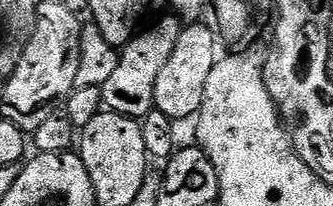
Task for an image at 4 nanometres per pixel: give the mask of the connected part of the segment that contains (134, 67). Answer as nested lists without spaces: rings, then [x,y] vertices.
[[[163,17],[156,25],[149,26],[144,33],[143,30],[136,32],[135,36],[122,46],[117,71],[113,71],[113,79],[109,79],[101,89],[103,101],[107,104],[104,106],[110,112],[136,119],[151,114],[152,109],[155,108],[158,83],[173,55],[180,32],[181,26],[173,18]]]

